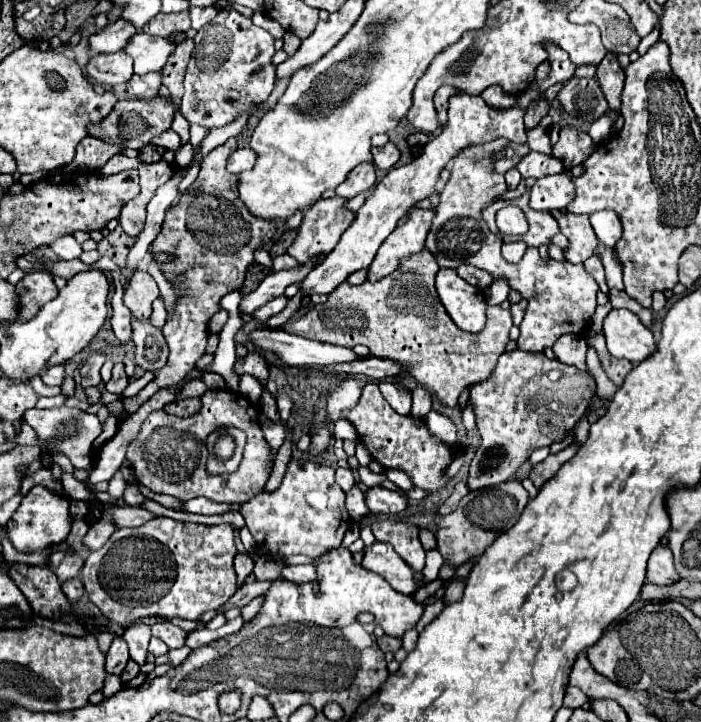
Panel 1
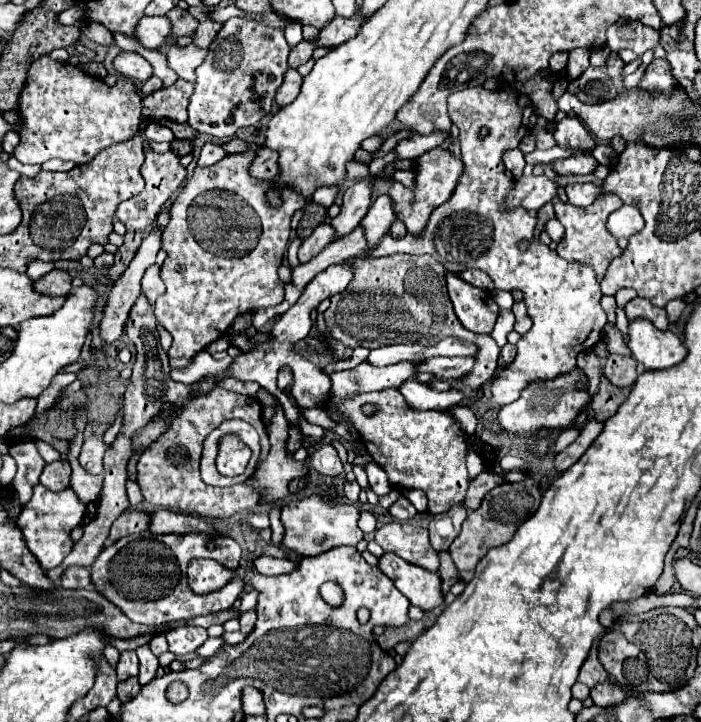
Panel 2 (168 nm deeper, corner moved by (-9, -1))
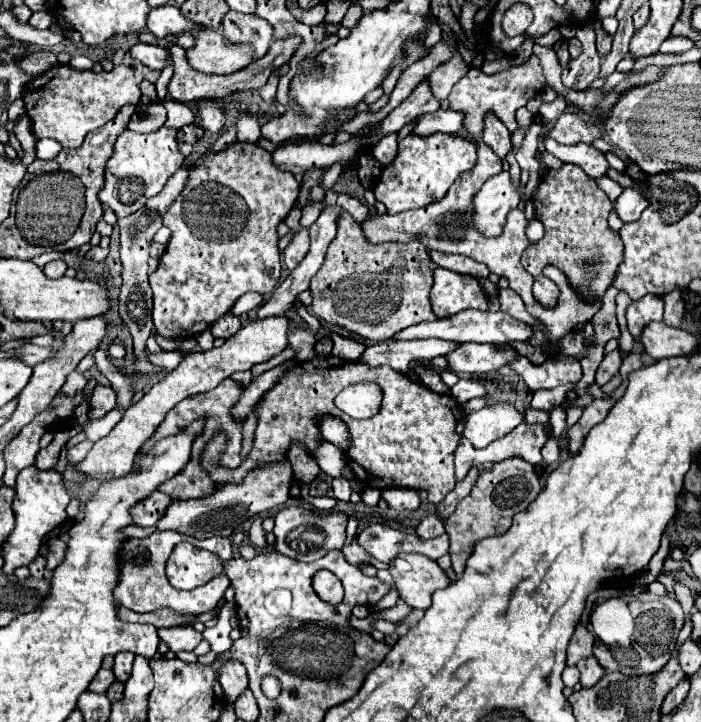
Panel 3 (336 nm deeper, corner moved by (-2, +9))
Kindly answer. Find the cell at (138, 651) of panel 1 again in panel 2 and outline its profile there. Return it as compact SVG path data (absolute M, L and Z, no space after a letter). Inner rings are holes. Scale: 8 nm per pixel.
M147 643L137 647L135 653L139 657L139 683L145 685L145 683L149 683L155 677L155 671L157 671L159 663L157 663L157 657L153 655L153 651L149 649Z

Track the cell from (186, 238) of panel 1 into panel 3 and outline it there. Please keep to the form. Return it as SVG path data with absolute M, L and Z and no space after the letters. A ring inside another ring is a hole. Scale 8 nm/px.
M236 143L230 145L224 153L216 153L216 157L208 157L208 165L196 165L196 169L192 169L192 181L188 181L188 189L184 189L184 193L180 193L180 197L176 197L172 209L168 209L168 213L164 215L164 225L172 231L170 243L166 247L166 253L160 259L158 269L150 275L150 287L154 293L154 309L152 309L152 317L154 317L154 327L162 337L172 337L172 339L186 339L186 337L194 337L202 331L206 331L216 319L220 319L222 315L226 315L232 305L236 303L238 297L242 297L244 293L260 293L260 295L268 295L274 291L278 279L280 279L280 255L278 255L278 225L280 221L286 219L286 215L290 213L290 209L294 207L296 199L298 199L298 191L300 185L294 179L292 173L288 171L280 171L274 163L268 151L264 151L262 147L254 145L254 143Z

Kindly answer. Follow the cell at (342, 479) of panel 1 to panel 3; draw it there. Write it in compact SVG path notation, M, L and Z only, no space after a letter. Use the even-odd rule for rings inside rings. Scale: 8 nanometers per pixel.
M334 479L334 481L332 481L332 493L334 493L334 499L348 503L348 501L350 501L350 495L352 495L352 489L350 489L348 481L344 481L344 479Z

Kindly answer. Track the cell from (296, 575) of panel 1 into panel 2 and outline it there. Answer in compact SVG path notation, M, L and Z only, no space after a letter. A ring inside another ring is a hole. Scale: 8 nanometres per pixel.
M257 557L255 559L255 569L261 575L285 575L285 573L293 573L299 567L297 561L289 561L289 559L275 559L275 557Z

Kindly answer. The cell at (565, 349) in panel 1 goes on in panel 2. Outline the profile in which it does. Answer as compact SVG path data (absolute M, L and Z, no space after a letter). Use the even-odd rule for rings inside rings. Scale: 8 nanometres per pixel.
M603 377L599 383L599 391L591 401L591 407L595 411L595 419L599 419L599 423L603 423L607 417L615 415L619 405L629 397L630 391L629 387L615 387L613 383L609 383Z

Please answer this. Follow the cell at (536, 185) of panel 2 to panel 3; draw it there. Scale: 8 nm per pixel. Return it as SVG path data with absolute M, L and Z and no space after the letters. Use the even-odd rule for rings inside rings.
M502 171L490 177L474 195L472 225L484 237L498 237L504 231L506 215L520 203L518 189L510 181L510 173Z

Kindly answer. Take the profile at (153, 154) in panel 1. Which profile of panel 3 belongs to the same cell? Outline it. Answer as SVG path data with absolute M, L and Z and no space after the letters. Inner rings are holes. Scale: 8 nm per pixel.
M186 125L178 131L178 141L184 143L196 143L204 135L204 129L200 125Z

